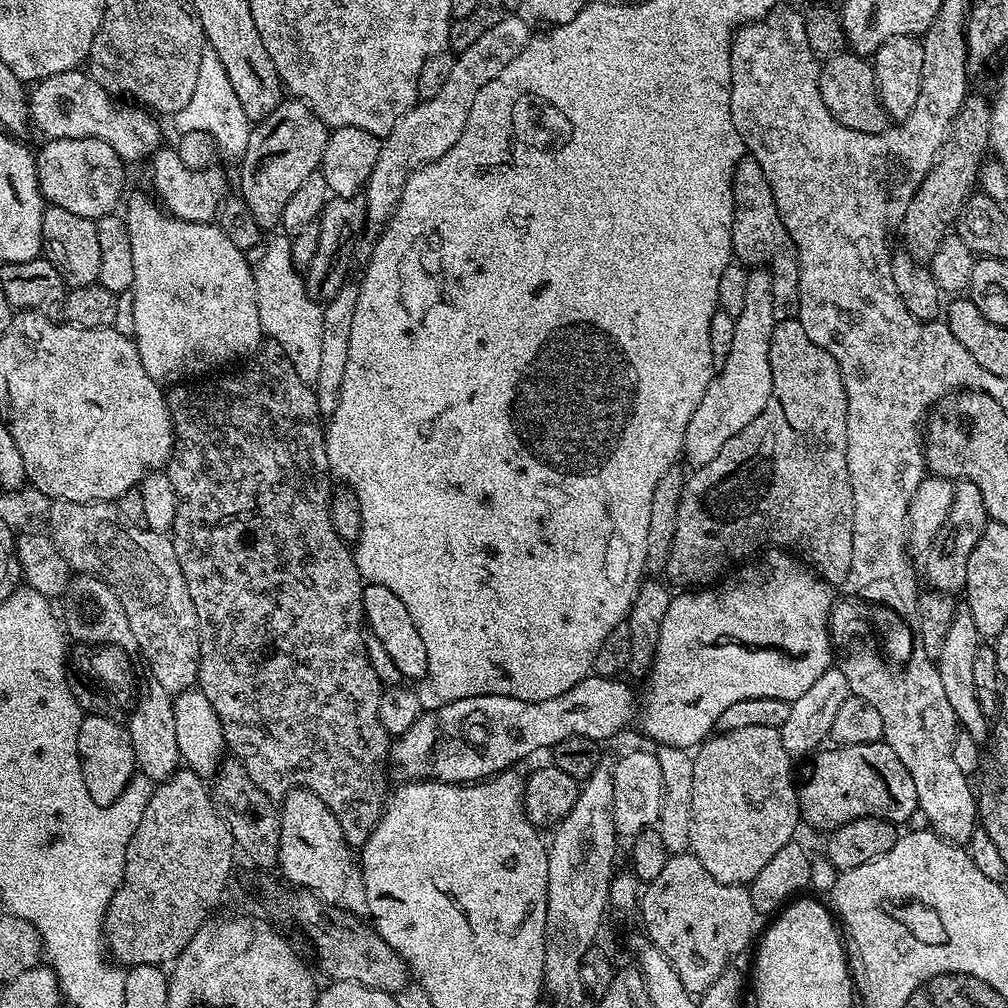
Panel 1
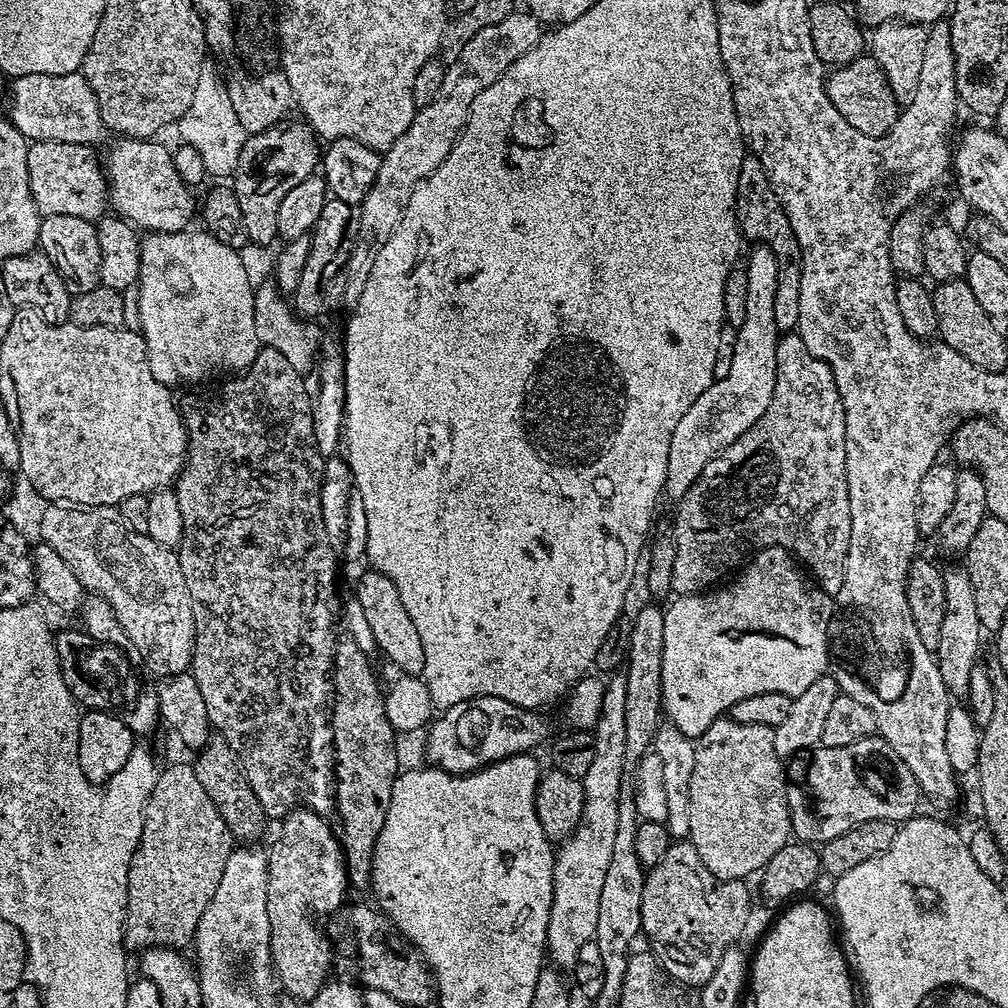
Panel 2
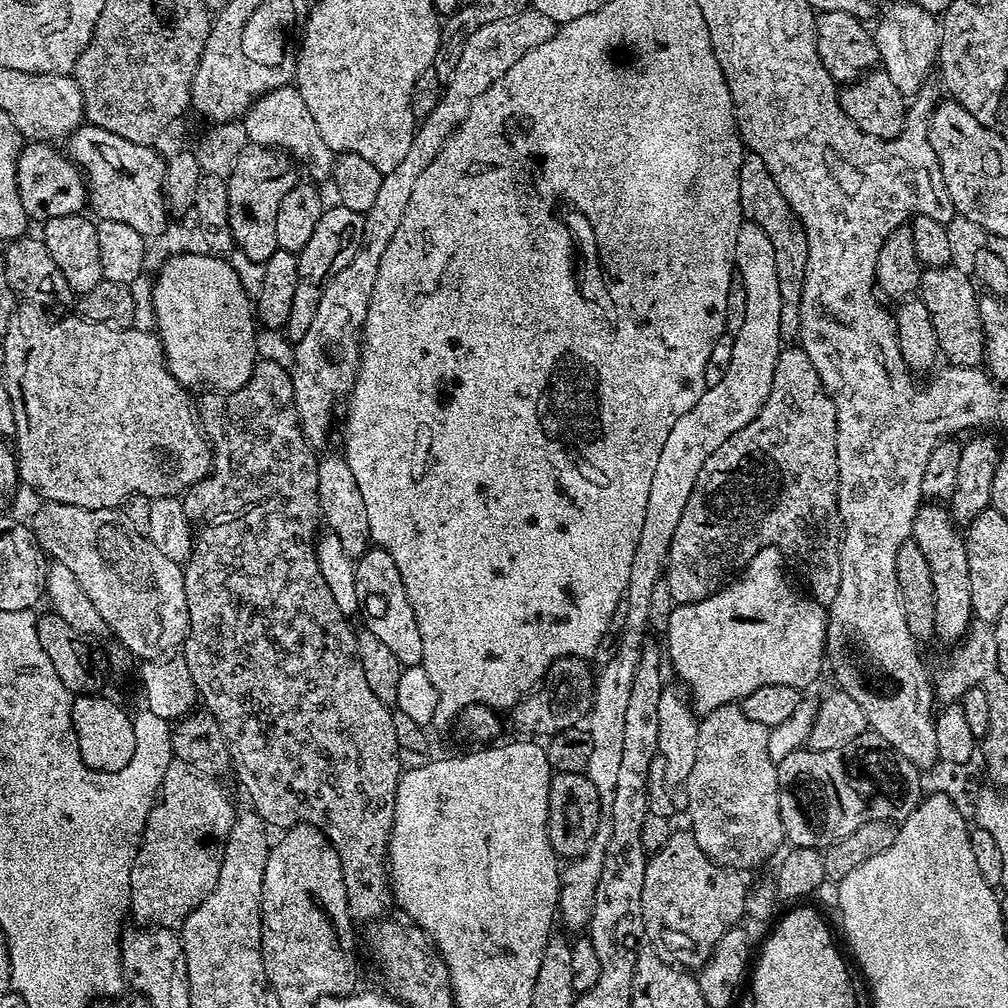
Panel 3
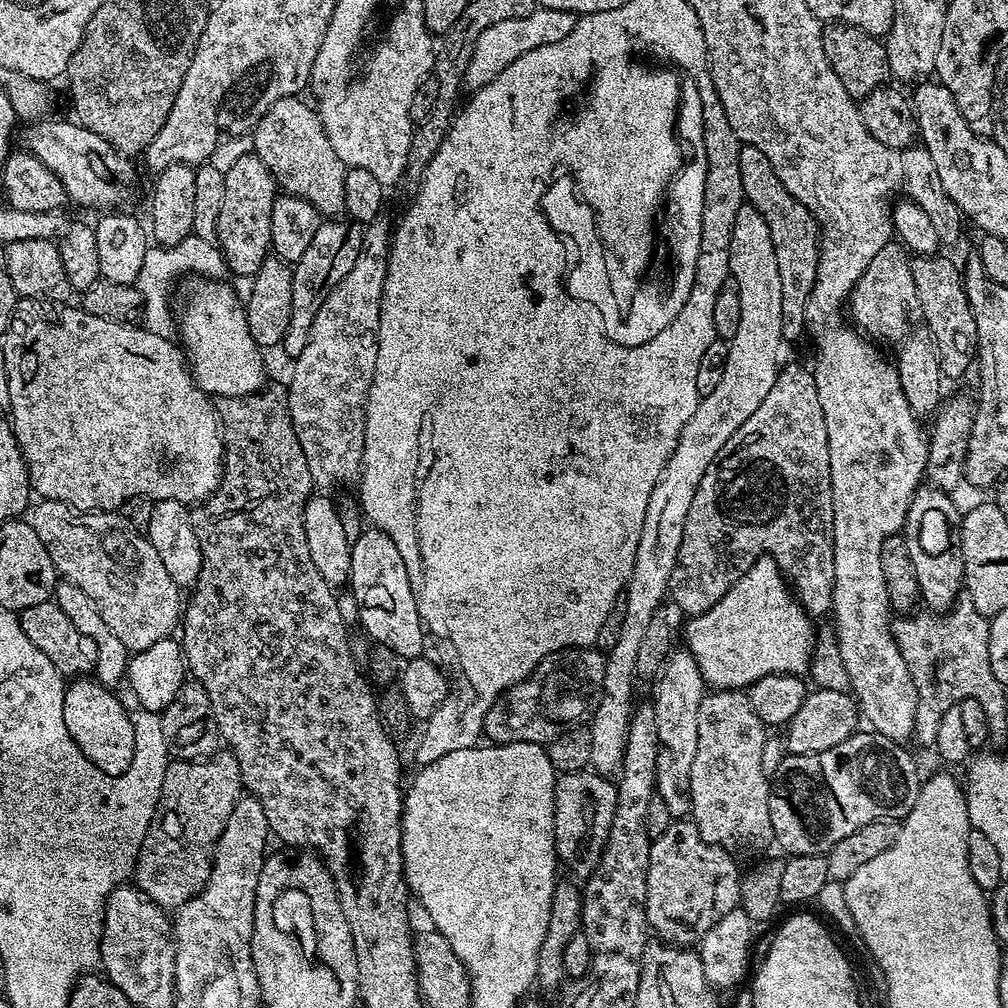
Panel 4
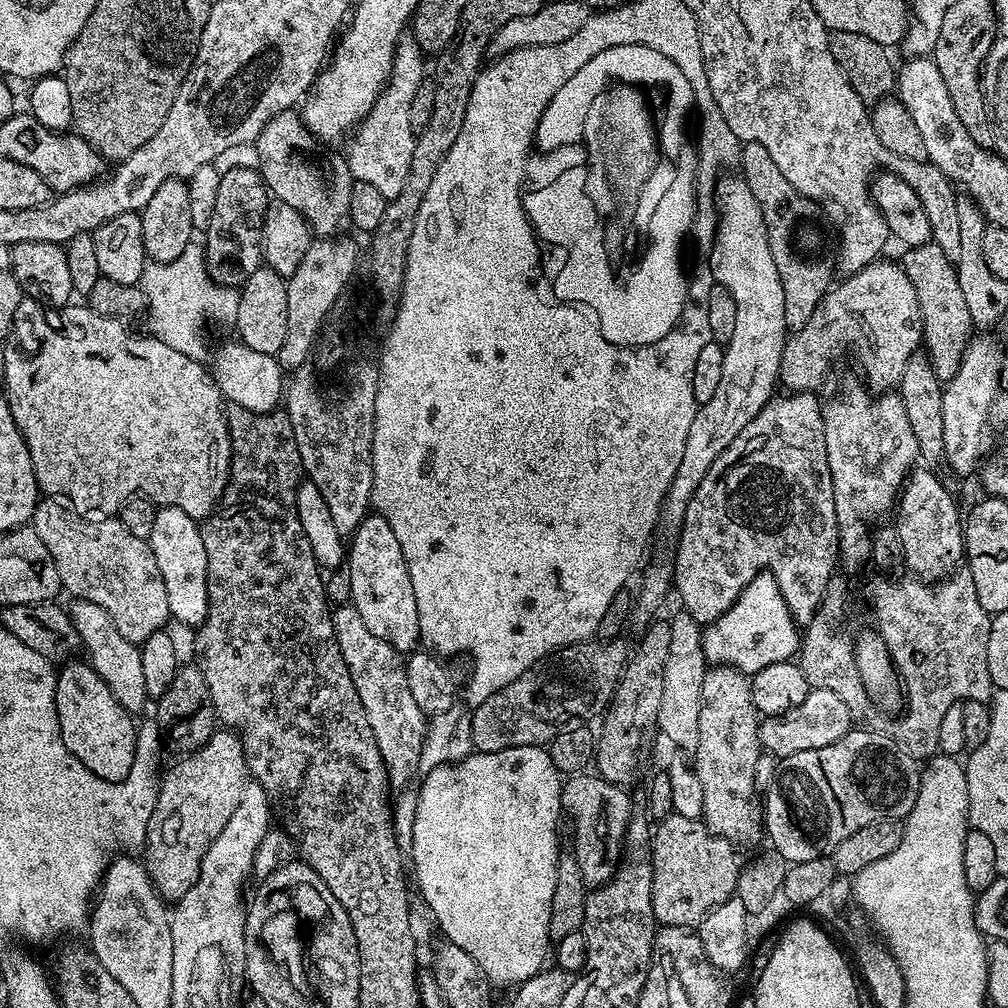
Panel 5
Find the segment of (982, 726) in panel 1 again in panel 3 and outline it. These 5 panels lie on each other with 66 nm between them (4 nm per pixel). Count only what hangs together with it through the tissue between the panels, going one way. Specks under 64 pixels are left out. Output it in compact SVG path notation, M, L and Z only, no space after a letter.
M928 502L916 511L912 540L926 556L926 566L930 566L930 579L934 582L936 636L947 646L955 645L963 640L974 623L970 602L970 562L966 562L964 536L947 507Z

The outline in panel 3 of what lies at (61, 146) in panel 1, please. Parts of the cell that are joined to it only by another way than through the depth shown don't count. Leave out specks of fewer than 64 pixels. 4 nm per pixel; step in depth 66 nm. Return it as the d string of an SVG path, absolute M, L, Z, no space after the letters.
M28 142L20 149L18 158L18 198L22 198L22 210L33 221L43 222L59 216L75 216L85 211L88 202L88 185L79 168L68 159L59 147L48 142Z

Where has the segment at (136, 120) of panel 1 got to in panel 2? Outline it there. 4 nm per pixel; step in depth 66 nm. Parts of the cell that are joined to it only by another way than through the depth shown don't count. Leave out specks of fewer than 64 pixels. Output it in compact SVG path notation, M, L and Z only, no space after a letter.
M80 72L70 74L26 74L15 77L11 81L12 93L8 96L8 109L6 115L12 125L21 132L30 142L37 140L53 140L54 142L70 142L71 144L99 145L99 140L106 136L106 129L102 122L102 116L98 110L98 102L86 82L86 78Z

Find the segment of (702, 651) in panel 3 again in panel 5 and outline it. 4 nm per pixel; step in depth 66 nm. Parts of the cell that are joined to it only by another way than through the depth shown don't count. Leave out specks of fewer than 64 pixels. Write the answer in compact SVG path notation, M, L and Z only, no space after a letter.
M759 572L738 594L734 606L721 614L714 623L707 625L702 632L702 650L704 659L712 666L737 668L739 672L751 674L762 670L762 666L774 666L774 662L792 660L800 651L802 639L801 629L796 619L790 614L786 606L786 598L782 598L782 590L778 590L778 582L771 572Z

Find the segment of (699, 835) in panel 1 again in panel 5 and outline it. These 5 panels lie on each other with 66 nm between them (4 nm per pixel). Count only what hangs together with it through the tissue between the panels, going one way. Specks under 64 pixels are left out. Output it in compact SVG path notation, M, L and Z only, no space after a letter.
M712 666L709 667L708 671L704 673L702 678L702 714L698 714L698 746L694 753L694 771L701 782L702 794L702 819L704 825L716 836L726 838L734 846L741 846L740 844L756 844L759 840L762 840L762 804L756 795L758 795L758 789L755 784L754 768L755 763L758 762L758 758L762 753L762 745L760 743L760 722L761 715L757 712L754 706L754 698L750 698L750 686L752 685L751 679L745 673L739 672L737 668L725 668L723 666Z

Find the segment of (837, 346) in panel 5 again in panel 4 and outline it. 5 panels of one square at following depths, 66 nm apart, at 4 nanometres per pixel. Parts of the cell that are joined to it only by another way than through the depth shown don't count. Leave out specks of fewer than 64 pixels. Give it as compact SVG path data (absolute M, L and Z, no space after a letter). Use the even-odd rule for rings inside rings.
M889 242L874 254L870 266L866 266L866 274L858 280L850 297L850 316L855 325L875 341L889 340L892 346L912 331L914 321L920 312L918 294L914 286L912 260L903 244ZM852 312L852 316L851 316ZM856 319L856 320L855 320Z

